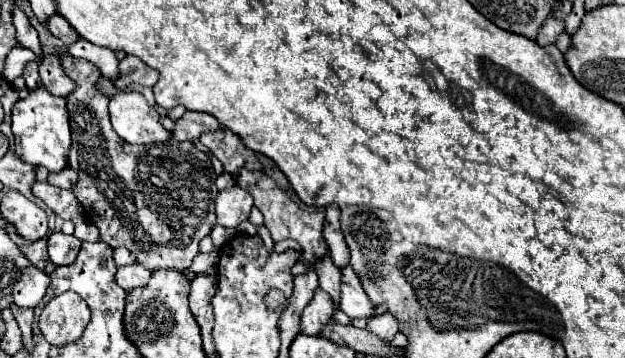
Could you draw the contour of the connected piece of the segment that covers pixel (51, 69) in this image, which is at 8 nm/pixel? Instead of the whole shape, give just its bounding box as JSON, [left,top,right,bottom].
[39,57,73,97]

